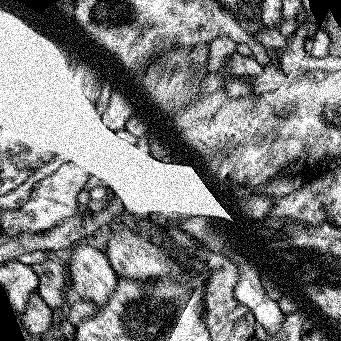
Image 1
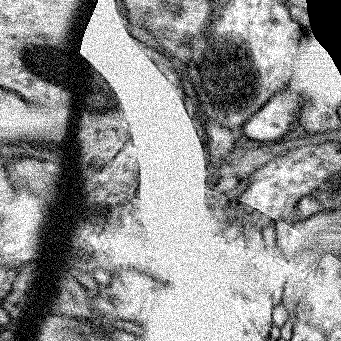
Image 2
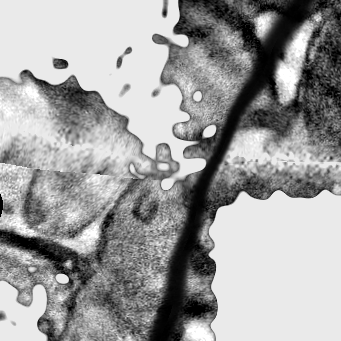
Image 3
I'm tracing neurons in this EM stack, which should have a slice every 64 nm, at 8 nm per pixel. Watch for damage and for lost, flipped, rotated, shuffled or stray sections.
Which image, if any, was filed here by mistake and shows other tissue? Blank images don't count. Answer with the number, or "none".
3

